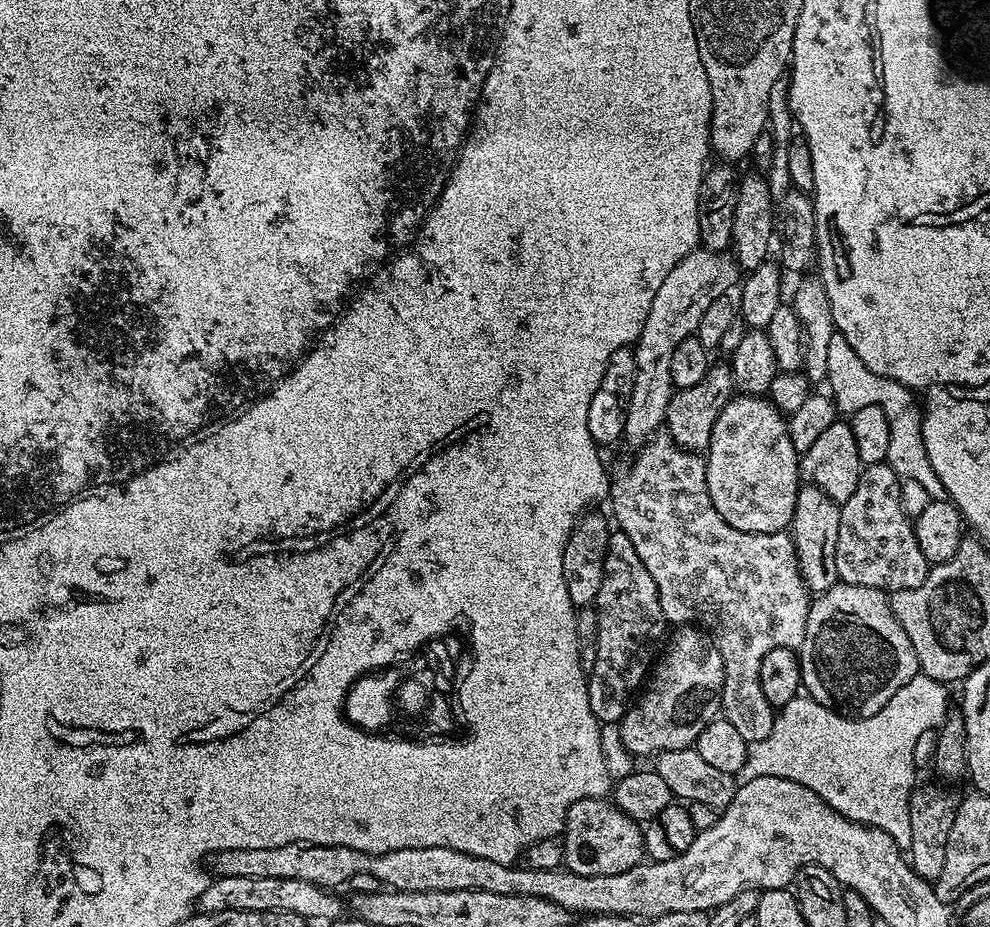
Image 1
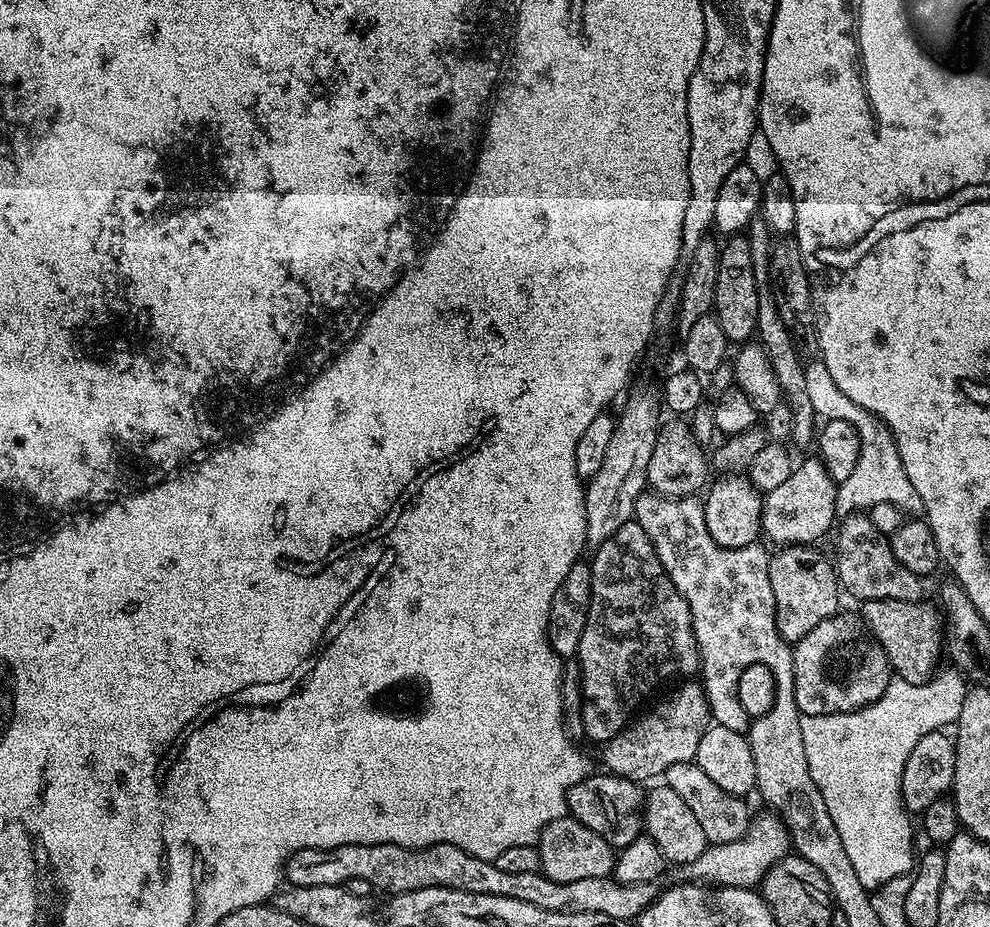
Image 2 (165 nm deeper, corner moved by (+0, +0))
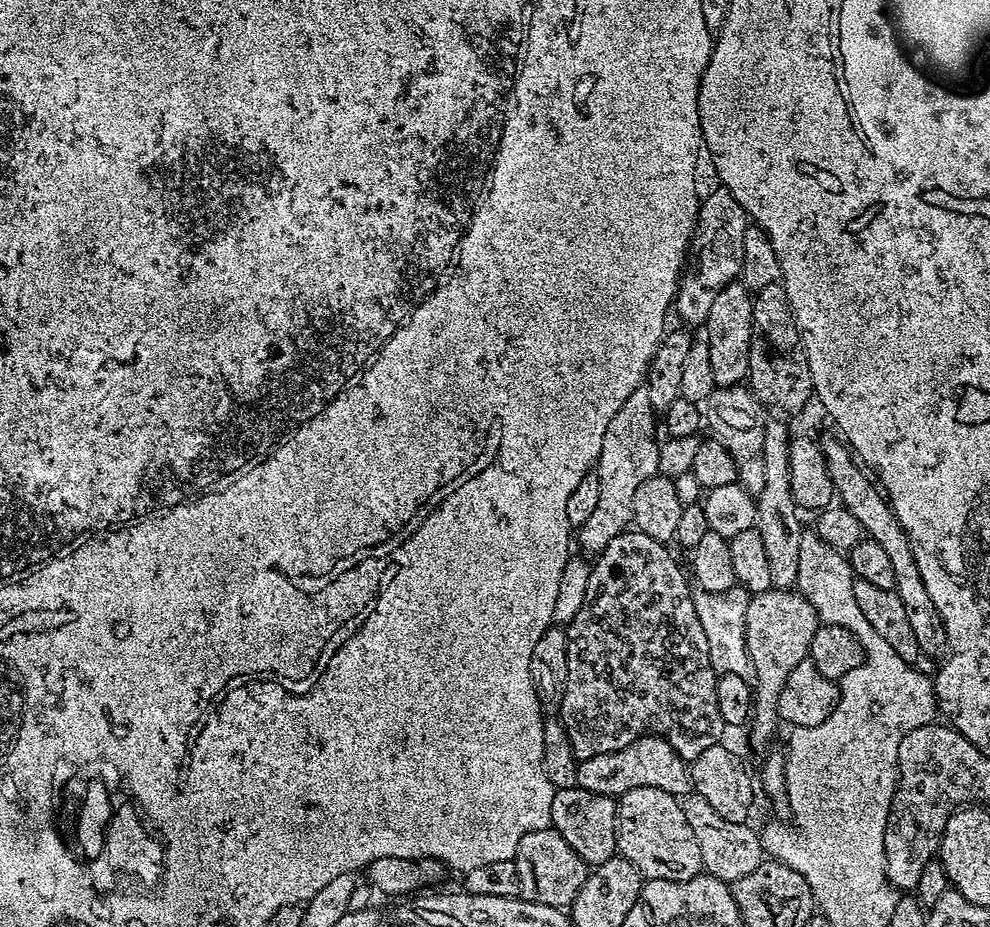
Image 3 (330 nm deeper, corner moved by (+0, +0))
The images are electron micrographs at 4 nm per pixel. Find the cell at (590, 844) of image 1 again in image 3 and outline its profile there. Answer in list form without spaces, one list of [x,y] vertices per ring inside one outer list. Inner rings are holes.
[[[553,827],[534,830],[524,835],[522,842],[518,842],[515,864],[520,886],[519,899],[563,909],[567,909],[574,902],[590,871],[590,865]]]

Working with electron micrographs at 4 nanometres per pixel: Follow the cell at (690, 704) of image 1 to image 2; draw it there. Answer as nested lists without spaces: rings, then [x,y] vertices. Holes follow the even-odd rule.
[[[703,683],[684,684],[660,709],[656,716],[633,719],[620,729],[614,739],[603,745],[604,764],[609,773],[627,780],[645,782],[663,777],[670,766],[695,761],[698,742],[709,727],[710,713]]]

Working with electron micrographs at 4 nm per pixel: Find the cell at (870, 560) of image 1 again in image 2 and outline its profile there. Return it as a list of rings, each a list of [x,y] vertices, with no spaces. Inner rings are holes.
[[[848,514],[840,524],[840,533],[836,536],[836,579],[843,591],[857,596],[860,602],[865,600],[897,600],[907,604],[919,601],[921,577],[901,568],[894,558],[891,543],[880,531],[868,514]]]

